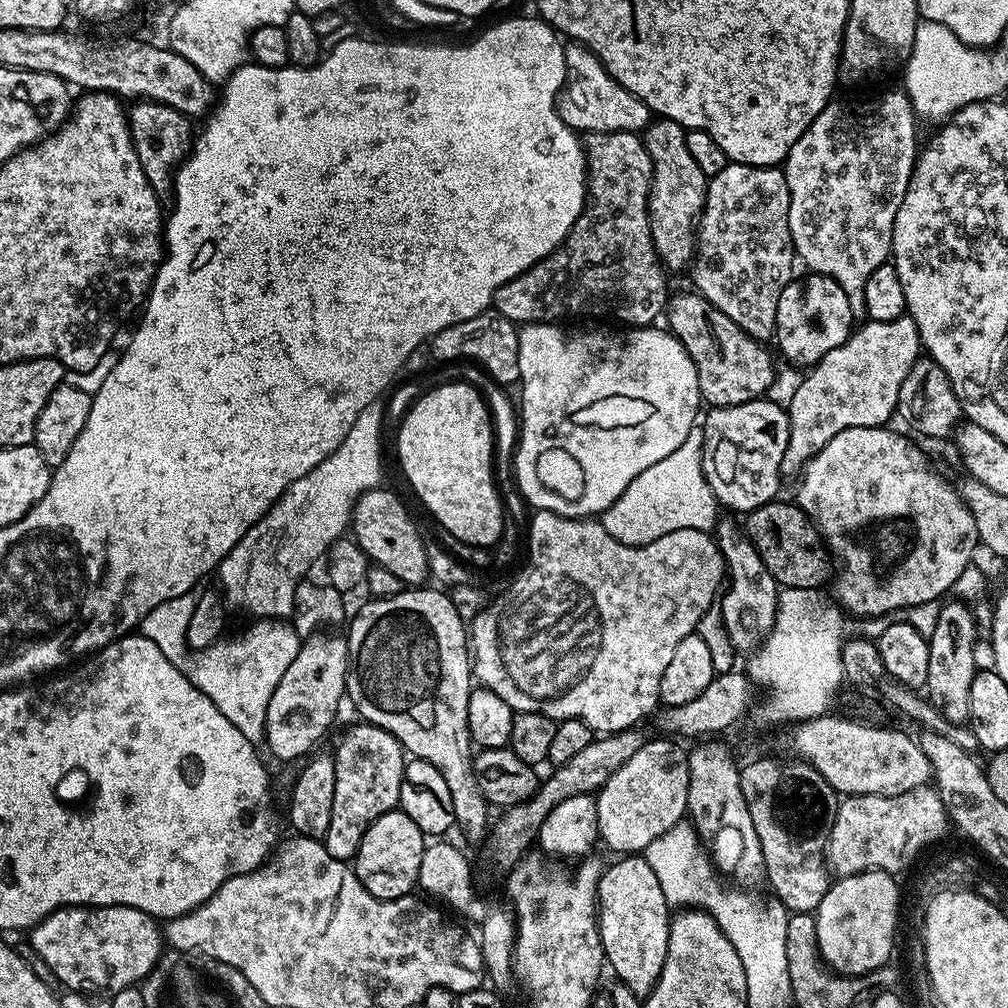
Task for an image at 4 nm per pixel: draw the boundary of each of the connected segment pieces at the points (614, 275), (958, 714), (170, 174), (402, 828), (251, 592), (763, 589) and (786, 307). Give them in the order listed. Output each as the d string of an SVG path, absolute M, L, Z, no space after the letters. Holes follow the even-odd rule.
M593 132L586 140L586 159L588 161L588 198L584 209L580 211L580 216L574 222L572 232L568 235L567 241L560 245L555 252L550 253L545 260L539 260L530 270L526 270L522 275L514 277L506 286L502 286L496 291L494 301L495 311L501 316L511 320L517 326L526 324L550 324L553 322L564 322L568 315L576 316L579 312L585 312L588 316L613 316L616 320L621 320L624 326L632 328L646 328L657 323L665 311L670 299L668 284L664 281L666 277L665 269L654 250L654 242L650 234L648 225L648 186L652 182L652 163L650 154L646 150L643 139L635 132Z
M964 602L945 603L938 614L938 622L932 636L928 637L930 670L926 685L927 699L953 726L969 723L970 682L974 682L976 665L976 620Z
M141 99L133 108L127 109L128 129L132 135L132 145L138 154L138 162L146 174L150 187L163 190L171 189L174 184L174 173L184 163L194 147L193 121L178 110L156 100Z
M393 810L379 816L366 830L354 857L354 871L370 894L379 900L396 900L407 896L418 884L418 870L422 866L422 854L426 837L405 812Z
M377 402L366 406L362 414L350 426L350 434L327 456L310 474L298 478L282 493L275 506L266 515L249 528L246 535L226 554L220 563L219 591L223 599L234 607L249 612L252 618L288 618L295 612L295 588L305 579L304 571L323 557L328 547L341 539L349 531L352 510L356 507L356 499L371 488L381 487L380 480L380 427L384 424L383 403Z
M717 519L714 539L724 555L726 565L726 591L718 600L718 607L722 610L722 622L737 653L751 654L763 644L772 631L772 623L776 617L778 585L766 562L762 562L762 558L757 554L756 547L746 539L741 525L739 528L732 520Z
M807 274L794 278L782 290L776 311L776 344L792 364L815 366L830 350L842 346L854 331L850 298L838 282L828 276ZM853 323L853 324L852 324Z

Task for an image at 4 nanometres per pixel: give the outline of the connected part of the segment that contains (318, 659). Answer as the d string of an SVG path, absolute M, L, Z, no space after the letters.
M317 630L301 643L294 662L290 662L282 682L270 694L264 719L263 743L280 760L307 757L336 720L340 699L346 696L348 683L348 642L343 635Z

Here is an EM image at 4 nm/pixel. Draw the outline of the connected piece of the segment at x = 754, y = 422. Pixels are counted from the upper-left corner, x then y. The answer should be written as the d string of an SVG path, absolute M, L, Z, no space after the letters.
M769 398L738 406L709 407L704 426L704 477L721 505L747 514L777 499L782 481L782 458L790 442L788 413Z

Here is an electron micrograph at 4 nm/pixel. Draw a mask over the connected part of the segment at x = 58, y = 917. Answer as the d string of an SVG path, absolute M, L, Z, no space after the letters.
M130 906L60 908L31 929L30 936L30 946L54 970L57 981L65 989L85 994L111 994L139 985L166 948L161 925Z

